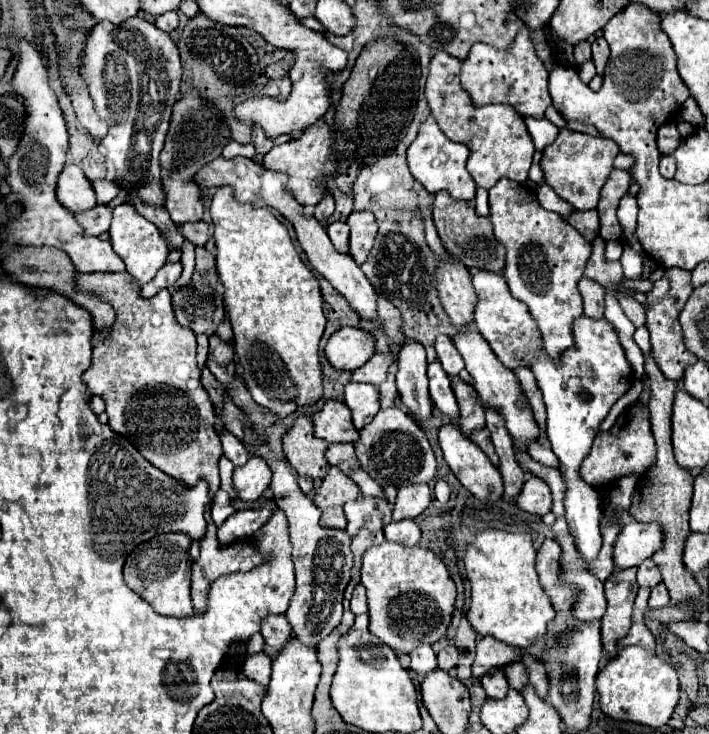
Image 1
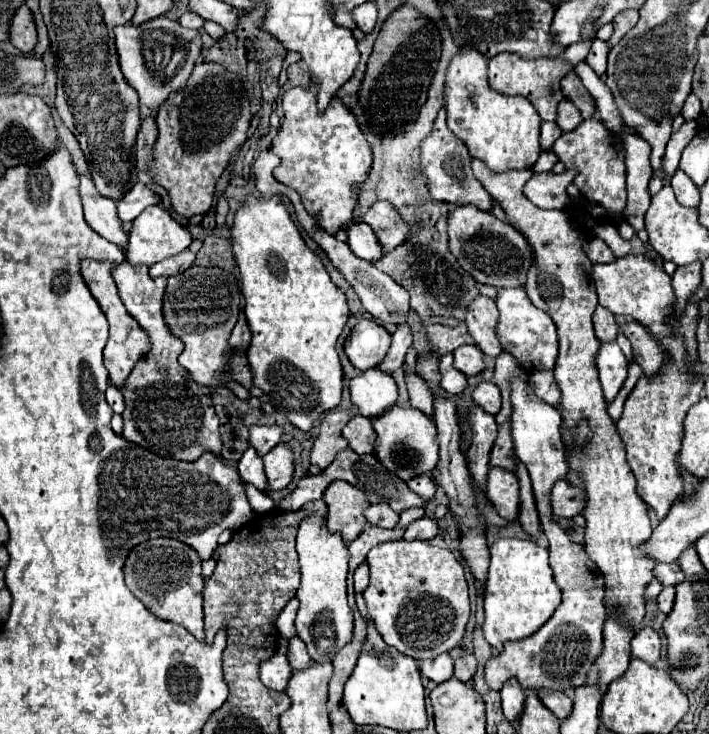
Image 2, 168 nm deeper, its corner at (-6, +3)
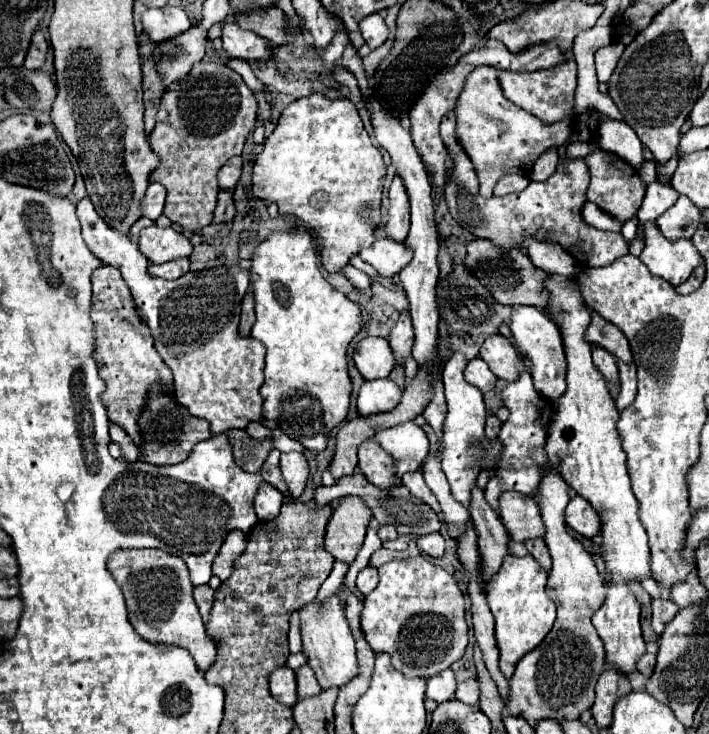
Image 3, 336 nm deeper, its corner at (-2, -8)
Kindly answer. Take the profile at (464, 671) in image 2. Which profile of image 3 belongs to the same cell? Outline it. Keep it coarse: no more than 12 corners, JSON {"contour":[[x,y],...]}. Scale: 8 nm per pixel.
{"contour":[[477,680],[459,682],[455,698],[477,706]]}

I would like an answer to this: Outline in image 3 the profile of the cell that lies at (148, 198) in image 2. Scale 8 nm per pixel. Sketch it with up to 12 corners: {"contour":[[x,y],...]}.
{"contour":[[151,184],[141,200],[141,216],[163,214],[165,188]]}

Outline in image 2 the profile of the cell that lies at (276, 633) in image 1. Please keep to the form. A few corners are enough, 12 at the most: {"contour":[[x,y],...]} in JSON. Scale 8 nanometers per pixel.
{"contour":[[299,637],[289,641],[287,659],[293,669],[313,663]]}

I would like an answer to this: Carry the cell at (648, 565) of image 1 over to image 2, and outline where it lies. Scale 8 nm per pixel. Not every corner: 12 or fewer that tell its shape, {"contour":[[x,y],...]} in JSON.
{"contour":[[659,563],[653,573],[663,587],[679,585],[685,573],[677,563]]}

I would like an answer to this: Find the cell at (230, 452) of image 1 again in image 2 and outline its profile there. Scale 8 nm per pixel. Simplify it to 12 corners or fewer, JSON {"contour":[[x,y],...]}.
{"contour":[[249,447],[239,461],[245,483],[269,493],[261,457]]}

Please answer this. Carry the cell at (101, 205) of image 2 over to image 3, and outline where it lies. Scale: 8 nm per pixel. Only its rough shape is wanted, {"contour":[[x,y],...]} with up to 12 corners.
{"contour":[[77,202],[121,270],[175,398],[215,434],[261,420],[263,354],[237,334],[249,272],[153,278],[129,236]]}

